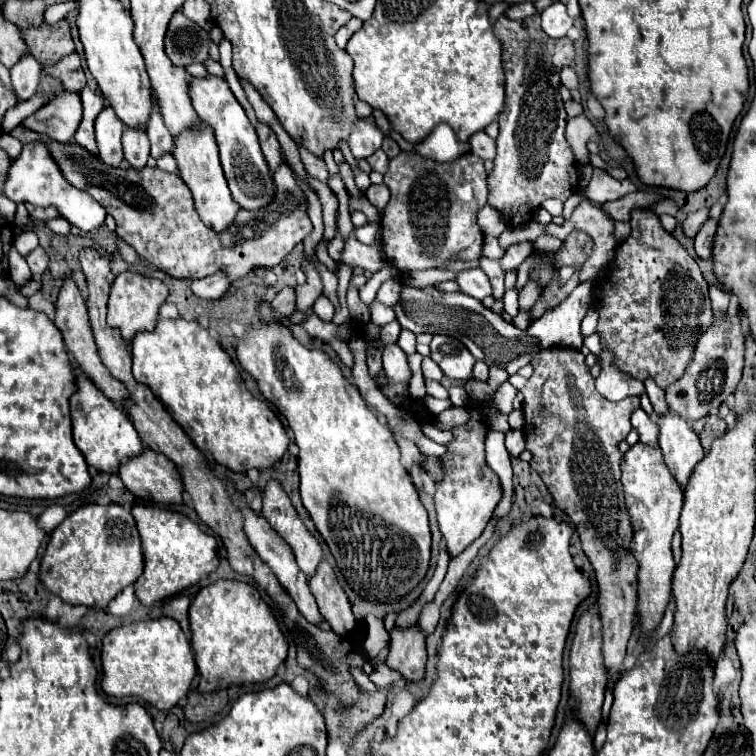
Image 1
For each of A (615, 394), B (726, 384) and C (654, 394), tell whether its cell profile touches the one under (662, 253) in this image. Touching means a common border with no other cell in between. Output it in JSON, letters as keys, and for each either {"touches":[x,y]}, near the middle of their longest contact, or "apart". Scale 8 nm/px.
{"A":{"touches":[618,369]},"B":{"touches":[691,355]},"C":{"touches":[655,383]}}

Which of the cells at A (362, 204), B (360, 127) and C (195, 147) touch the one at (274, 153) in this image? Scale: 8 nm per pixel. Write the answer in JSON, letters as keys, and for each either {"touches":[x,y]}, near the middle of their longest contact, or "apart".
{"A":"apart","B":"apart","C":"apart"}

